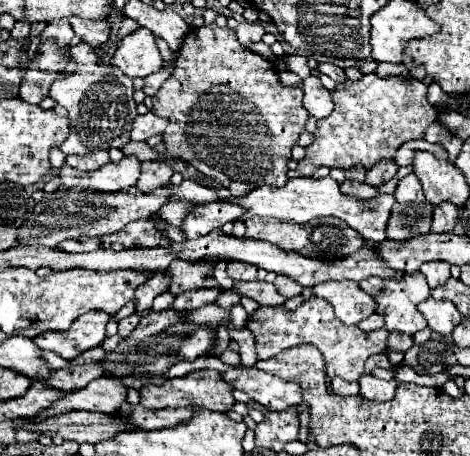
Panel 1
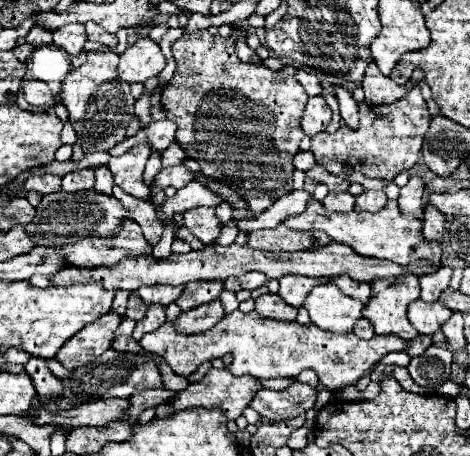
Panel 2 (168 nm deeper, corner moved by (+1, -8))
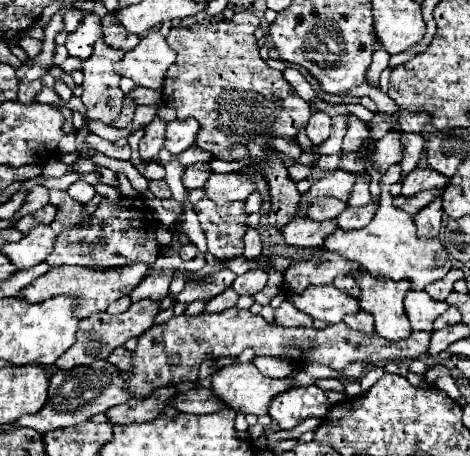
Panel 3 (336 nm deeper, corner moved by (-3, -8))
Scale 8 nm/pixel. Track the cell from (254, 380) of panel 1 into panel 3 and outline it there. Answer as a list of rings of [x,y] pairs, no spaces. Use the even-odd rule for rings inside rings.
[[[318,386],[290,388],[288,392],[274,396],[272,404],[268,406],[270,418],[278,422],[278,426],[284,430],[298,426],[308,416],[324,418],[328,410],[330,410],[330,402],[324,390],[320,390]]]

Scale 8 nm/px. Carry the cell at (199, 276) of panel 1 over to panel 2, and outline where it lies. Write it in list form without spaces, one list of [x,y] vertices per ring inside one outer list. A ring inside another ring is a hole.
[[[144,286],[140,290],[136,290],[136,294],[146,302],[146,304],[162,304],[168,306],[172,302],[176,302],[176,296],[180,296],[184,286],[180,288],[168,288],[168,286]]]

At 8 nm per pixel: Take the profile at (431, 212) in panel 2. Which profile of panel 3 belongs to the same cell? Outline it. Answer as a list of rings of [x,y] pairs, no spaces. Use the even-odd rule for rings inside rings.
[[[436,198],[434,202],[430,202],[428,206],[424,206],[416,216],[414,216],[414,222],[416,222],[416,228],[420,232],[420,236],[428,236],[428,238],[434,238],[438,236],[440,232],[440,226],[442,226],[442,200]]]

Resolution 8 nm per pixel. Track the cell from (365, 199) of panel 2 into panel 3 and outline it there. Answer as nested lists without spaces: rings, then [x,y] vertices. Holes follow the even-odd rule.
[[[368,202],[366,206],[360,206],[360,208],[348,206],[338,216],[338,224],[340,224],[340,228],[364,228],[374,218],[376,208],[378,208],[376,202]]]

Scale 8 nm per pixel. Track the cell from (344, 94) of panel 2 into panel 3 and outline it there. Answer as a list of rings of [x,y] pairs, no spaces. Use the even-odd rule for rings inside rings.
[[[348,114],[348,132],[342,142],[342,152],[356,152],[370,140],[370,126],[358,116]]]

